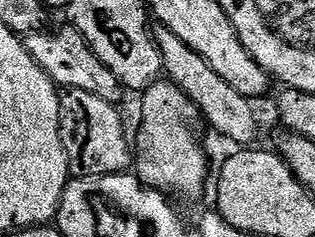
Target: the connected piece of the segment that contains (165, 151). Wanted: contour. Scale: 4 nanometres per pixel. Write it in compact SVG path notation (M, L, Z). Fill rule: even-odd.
M156 81L142 92L141 99L143 104L139 107L139 147L137 143L137 167L139 163L139 171L137 170L137 178L140 183L156 190L166 193L168 196L174 197L174 195L180 195L183 199L195 199L203 191L203 186L207 183L207 151L203 148L203 143L199 140L199 123L201 127L201 116L198 107L195 106L188 95L184 93L175 83L170 81Z

